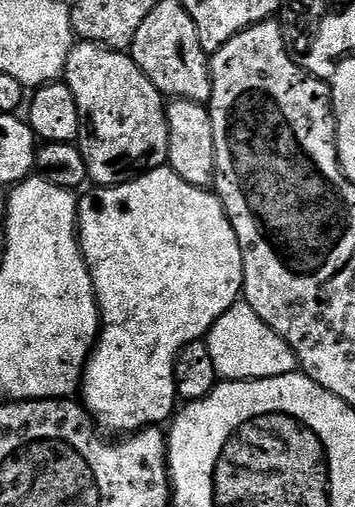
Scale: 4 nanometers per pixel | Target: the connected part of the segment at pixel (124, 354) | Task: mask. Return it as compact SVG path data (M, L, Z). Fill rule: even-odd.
M168 166L152 168L149 172L143 172L141 176L126 180L122 184L94 186L91 189L91 192L86 197L83 195L78 202L78 245L82 248L82 256L92 274L92 282L98 299L100 327L98 339L94 341L90 359L87 360L86 369L82 372L80 400L86 411L89 412L91 420L103 433L133 434L147 426L154 426L162 422L158 420L166 422L171 419L178 395L174 385L174 363L178 357L178 351L186 344L203 339L210 327L232 305L239 303L240 297L243 295L244 262L242 261L240 242L236 238L236 230L232 230L232 222L228 218L221 200L213 191L197 188L184 182L184 178L180 178L180 174L176 174Z

